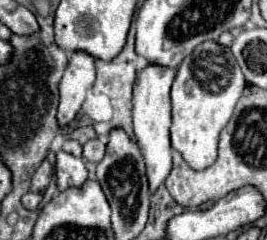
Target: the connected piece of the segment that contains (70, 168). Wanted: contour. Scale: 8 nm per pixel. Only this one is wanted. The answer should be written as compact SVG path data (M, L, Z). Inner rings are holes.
M58 151L56 153L56 185L58 191L66 191L70 187L80 187L88 179L86 165L80 157Z

